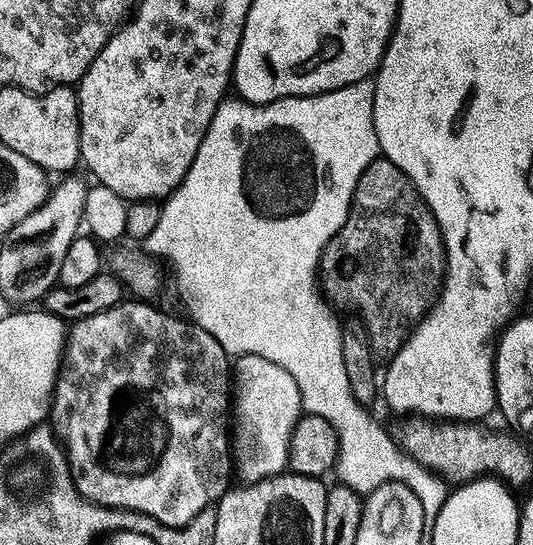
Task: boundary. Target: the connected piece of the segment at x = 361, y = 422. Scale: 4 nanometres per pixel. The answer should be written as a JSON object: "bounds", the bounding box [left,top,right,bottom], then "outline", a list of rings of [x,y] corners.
{"bounds":[143,79,450,523],"outline":[[[366,79],[359,83],[351,83],[347,87],[335,91],[316,93],[314,97],[284,97],[266,105],[253,105],[250,101],[240,99],[222,101],[207,127],[207,135],[203,135],[203,143],[199,143],[199,151],[195,155],[187,175],[161,205],[159,223],[155,223],[155,231],[151,231],[151,235],[145,237],[143,249],[150,257],[160,259],[166,266],[169,264],[173,268],[173,281],[177,284],[177,293],[181,296],[182,303],[185,304],[186,311],[184,310],[184,312],[188,314],[194,325],[207,330],[226,351],[232,351],[237,355],[250,353],[251,355],[259,355],[263,359],[271,359],[271,363],[279,363],[279,367],[283,367],[283,371],[292,375],[301,392],[301,404],[304,412],[319,415],[323,419],[327,419],[327,423],[331,423],[331,427],[335,427],[337,432],[335,474],[337,473],[336,480],[340,484],[351,487],[351,491],[356,493],[368,495],[371,491],[375,491],[375,487],[379,487],[383,483],[401,481],[417,496],[417,502],[423,507],[426,522],[431,523],[439,515],[445,500],[449,498],[450,486],[438,474],[423,468],[418,461],[406,456],[399,448],[396,440],[390,435],[390,432],[388,435],[381,426],[373,422],[371,415],[373,413],[355,401],[355,397],[351,393],[351,386],[347,381],[345,367],[343,367],[343,353],[341,351],[343,329],[341,325],[337,326],[336,319],[332,317],[334,314],[331,312],[330,306],[326,304],[319,292],[321,252],[325,250],[325,244],[339,231],[339,227],[343,227],[343,223],[348,217],[353,193],[359,183],[359,177],[363,175],[364,169],[379,157],[375,123],[373,122],[374,99],[375,87],[373,81]]]}

